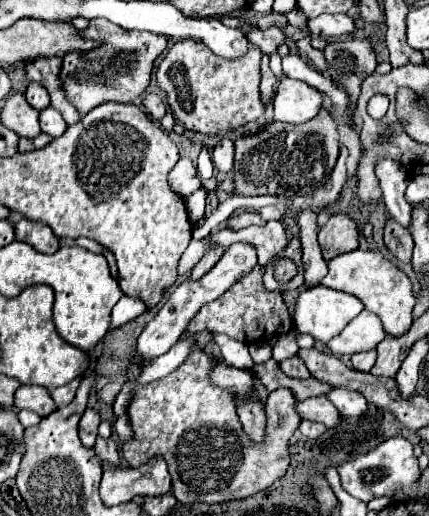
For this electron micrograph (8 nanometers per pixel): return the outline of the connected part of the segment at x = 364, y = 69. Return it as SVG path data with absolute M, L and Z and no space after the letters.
M349 38L339 42L327 42L323 48L327 62L327 74L335 84L341 84L349 92L353 106L357 104L361 82L375 72L377 60L371 44L365 38Z

